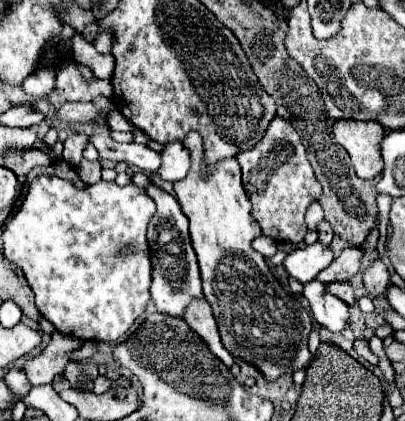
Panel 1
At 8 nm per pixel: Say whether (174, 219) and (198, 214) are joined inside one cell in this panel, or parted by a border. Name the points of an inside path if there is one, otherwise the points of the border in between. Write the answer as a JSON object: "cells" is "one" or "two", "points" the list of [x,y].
{"cells":"two","points":[[175,197],[189,220],[190,238],[193,249],[197,254],[204,295]]}

